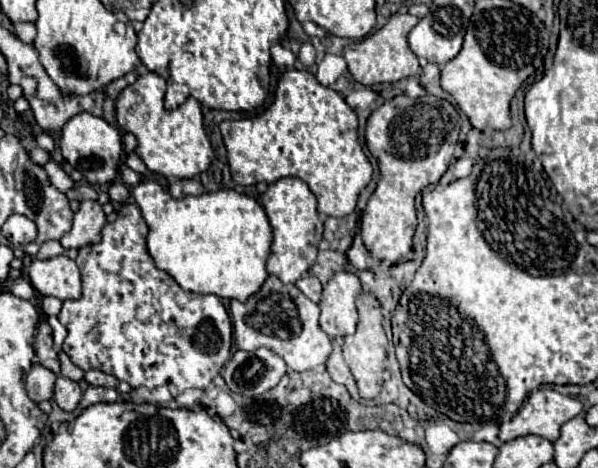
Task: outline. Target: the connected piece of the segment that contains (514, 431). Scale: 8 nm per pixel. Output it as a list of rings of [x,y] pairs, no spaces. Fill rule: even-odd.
[[[536,389],[528,395],[528,399],[524,401],[522,409],[506,423],[500,425],[500,441],[512,441],[516,437],[522,437],[522,435],[538,435],[538,437],[544,437],[548,441],[556,441],[560,437],[560,427],[570,421],[572,417],[580,415],[582,413],[582,403],[580,399],[576,397],[570,397],[570,395],[562,395],[554,389]]]

